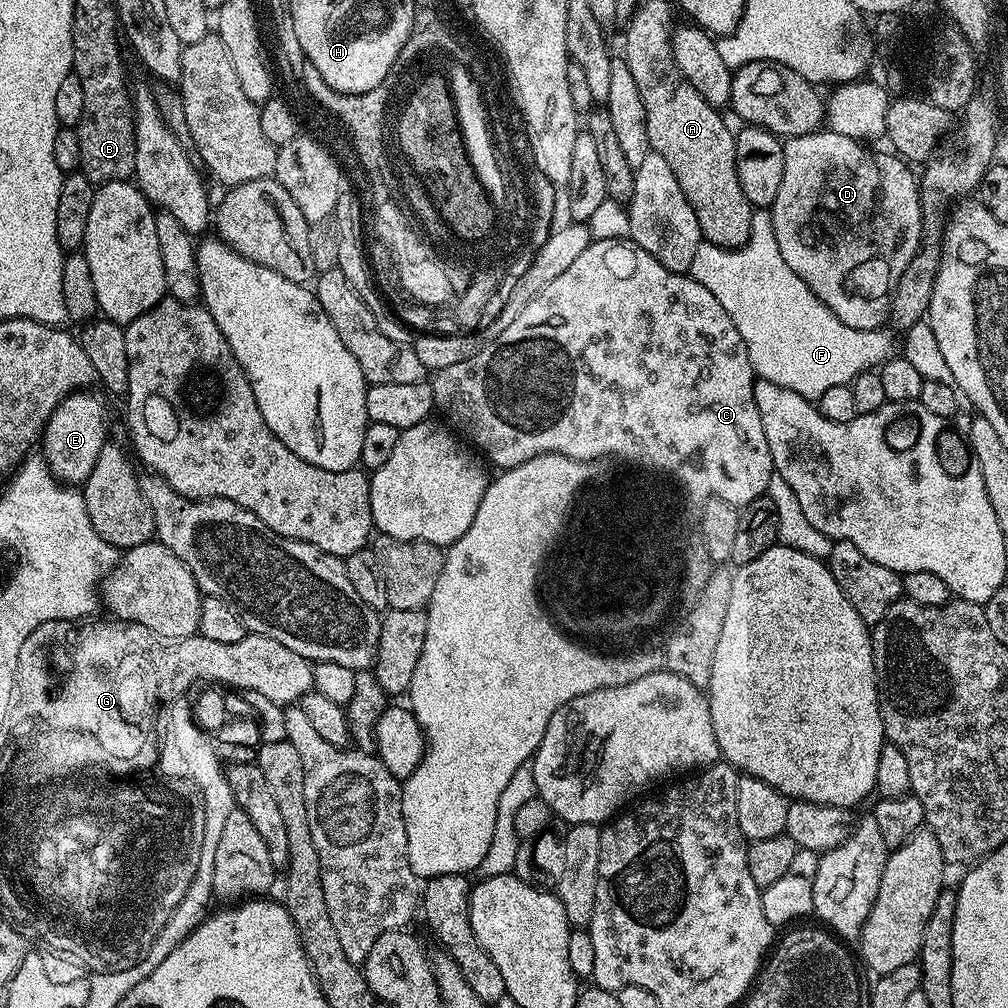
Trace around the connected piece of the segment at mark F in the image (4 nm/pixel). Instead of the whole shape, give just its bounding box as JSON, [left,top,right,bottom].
[690,210,894,402]

